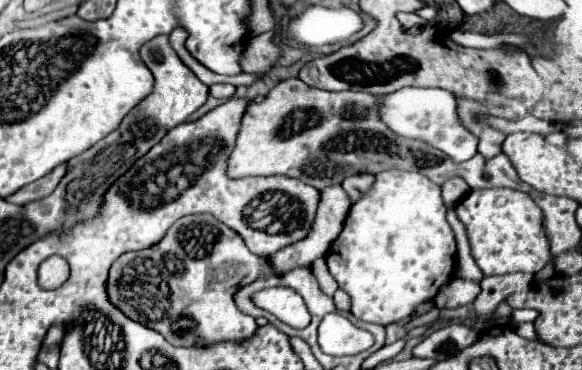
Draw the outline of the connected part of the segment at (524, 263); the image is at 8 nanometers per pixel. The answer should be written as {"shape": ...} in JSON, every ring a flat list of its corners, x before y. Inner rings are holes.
{"shape":[[512,188,470,190,456,204,456,214,464,222,472,246,472,256,484,276,504,276,512,272,535,274,552,258,540,208,530,196]]}

